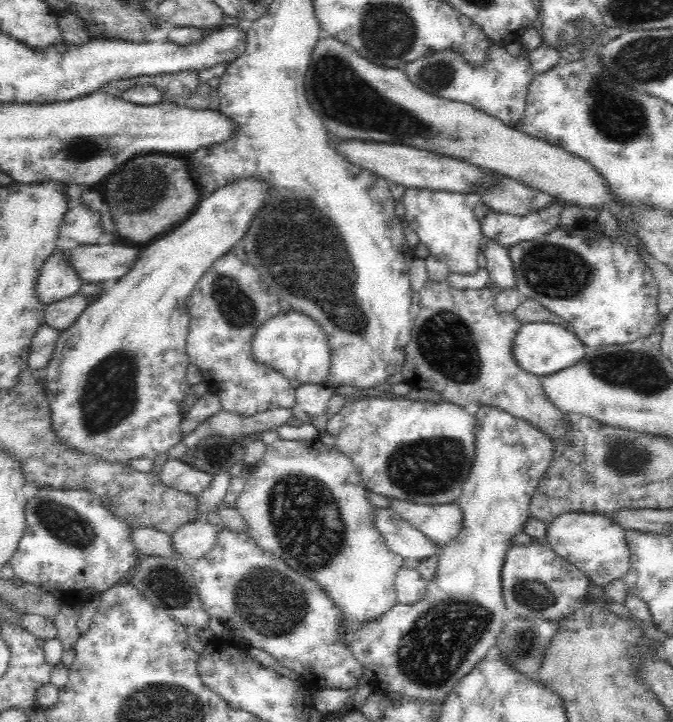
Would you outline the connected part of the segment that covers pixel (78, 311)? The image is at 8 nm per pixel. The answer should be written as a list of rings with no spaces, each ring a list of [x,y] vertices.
[[[76,292],[74,296],[49,304],[45,309],[43,323],[60,332],[66,330],[78,320],[90,302],[90,298]]]

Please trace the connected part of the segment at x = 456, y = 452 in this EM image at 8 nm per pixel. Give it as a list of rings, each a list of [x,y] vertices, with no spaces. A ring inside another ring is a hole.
[[[372,394],[369,398],[347,402],[337,414],[330,416],[325,433],[335,438],[336,450],[350,457],[367,490],[416,504],[452,504],[458,500],[474,462],[475,422],[473,410],[444,400],[436,403]]]

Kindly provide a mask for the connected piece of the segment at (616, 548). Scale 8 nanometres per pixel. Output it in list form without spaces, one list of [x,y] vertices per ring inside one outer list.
[[[566,512],[557,516],[547,528],[546,536],[548,546],[554,549],[554,552],[564,560],[571,562],[584,576],[590,578],[592,586],[605,587],[614,580],[623,579],[623,576],[629,571],[630,551],[625,541],[625,529],[618,526],[607,515],[592,512]]]

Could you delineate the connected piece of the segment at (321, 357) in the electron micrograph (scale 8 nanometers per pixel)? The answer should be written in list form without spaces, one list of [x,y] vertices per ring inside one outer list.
[[[301,312],[278,313],[276,316],[267,320],[258,330],[254,332],[252,338],[252,355],[256,361],[280,372],[294,388],[304,384],[324,385],[330,372],[330,345],[324,329],[316,324],[314,319],[304,316]]]

